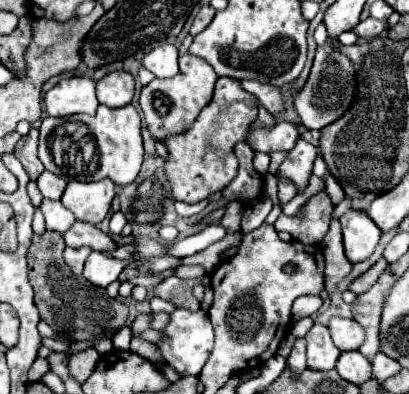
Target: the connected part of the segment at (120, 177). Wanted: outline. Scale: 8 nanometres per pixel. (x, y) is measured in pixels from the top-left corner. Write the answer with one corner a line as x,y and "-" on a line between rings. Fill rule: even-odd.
132,104
122,108
98,106
96,116
74,114
66,118
44,118
40,126
38,158
44,168
64,178
66,182
96,182
110,178
116,186
134,182
144,160
140,114

